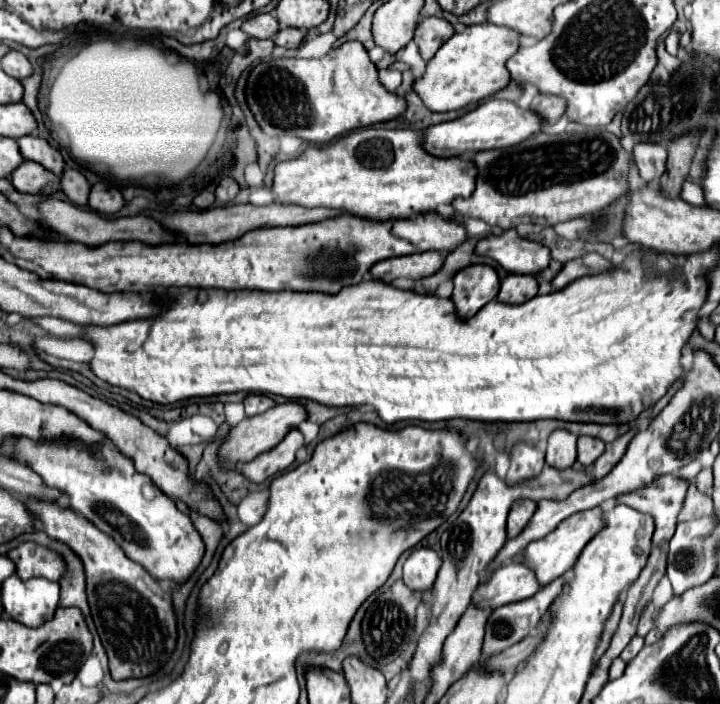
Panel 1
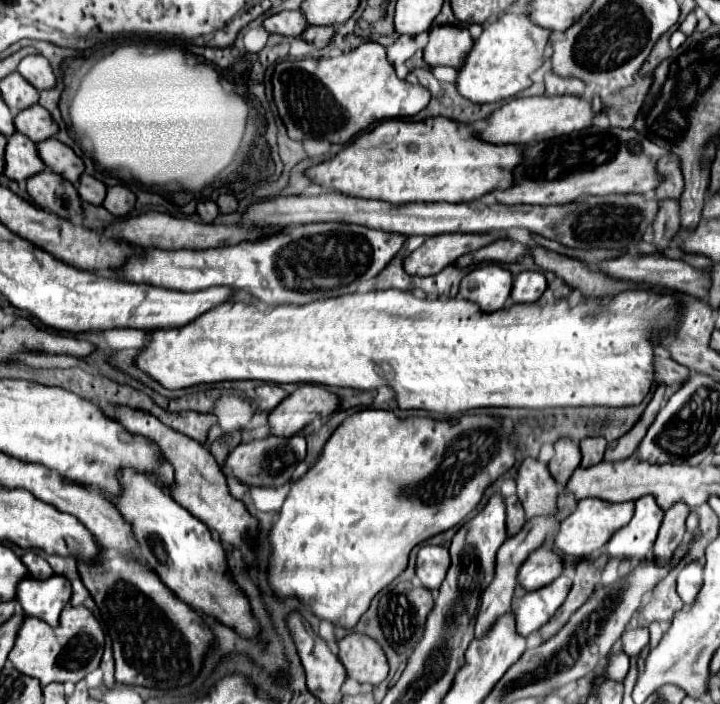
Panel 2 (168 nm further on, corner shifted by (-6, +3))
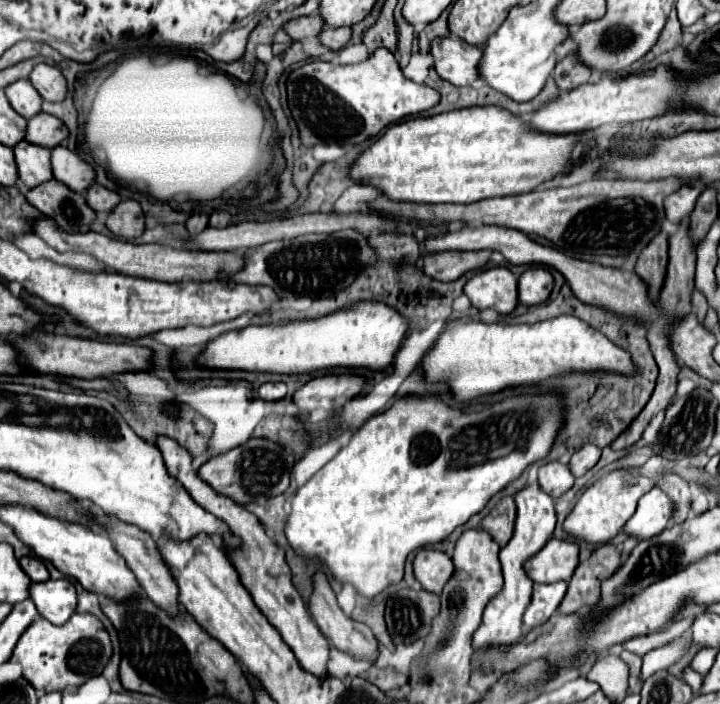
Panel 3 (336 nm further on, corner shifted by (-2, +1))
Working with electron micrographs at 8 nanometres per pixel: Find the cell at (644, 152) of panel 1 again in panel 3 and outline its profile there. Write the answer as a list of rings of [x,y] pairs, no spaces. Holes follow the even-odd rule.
[[[680,188],[676,194],[670,194],[666,198],[666,218],[674,224],[686,220],[694,210],[700,192],[700,188]]]

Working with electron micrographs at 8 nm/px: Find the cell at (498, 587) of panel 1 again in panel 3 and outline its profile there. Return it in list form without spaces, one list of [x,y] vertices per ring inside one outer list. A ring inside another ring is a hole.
[[[550,538],[546,546],[526,562],[526,572],[534,582],[568,580],[578,566],[578,544]]]

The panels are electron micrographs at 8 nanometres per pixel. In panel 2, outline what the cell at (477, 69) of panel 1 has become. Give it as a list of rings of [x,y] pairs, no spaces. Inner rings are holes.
[[[506,12],[500,18],[488,22],[482,34],[474,40],[472,50],[466,54],[464,64],[458,68],[456,88],[462,98],[474,104],[500,102],[514,98],[518,92],[532,86],[530,74],[544,62],[544,48],[550,32],[536,26],[524,14]]]

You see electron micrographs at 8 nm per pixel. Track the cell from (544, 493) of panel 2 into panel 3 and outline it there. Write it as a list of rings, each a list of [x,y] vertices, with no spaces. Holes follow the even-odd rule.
[[[538,484],[526,486],[522,492],[516,494],[516,528],[510,542],[500,550],[500,562],[502,562],[502,574],[504,574],[504,588],[496,596],[496,600],[490,600],[490,604],[484,610],[482,626],[474,634],[474,650],[484,650],[490,646],[512,646],[522,638],[522,614],[532,598],[532,580],[524,572],[524,562],[532,558],[536,552],[542,550],[542,546],[550,540],[554,526],[556,526],[556,512],[552,498],[540,490]]]

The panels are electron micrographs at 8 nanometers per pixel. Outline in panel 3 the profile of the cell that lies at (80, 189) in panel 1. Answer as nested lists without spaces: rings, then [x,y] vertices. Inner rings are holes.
[[[94,184],[86,192],[86,200],[88,200],[90,208],[94,208],[96,212],[110,212],[110,210],[114,210],[118,206],[120,196],[116,192],[112,192],[112,190],[100,186],[100,184]]]

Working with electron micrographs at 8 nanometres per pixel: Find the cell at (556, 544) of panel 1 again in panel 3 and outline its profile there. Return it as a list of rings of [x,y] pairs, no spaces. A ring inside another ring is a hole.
[[[614,470],[584,490],[584,494],[576,502],[574,510],[566,518],[564,530],[568,534],[572,534],[574,538],[586,540],[592,544],[610,542],[622,530],[622,526],[628,522],[628,518],[636,512],[638,500],[646,492],[650,492],[654,486],[656,486],[656,482],[652,478],[646,478],[646,476],[628,472],[628,470]]]

